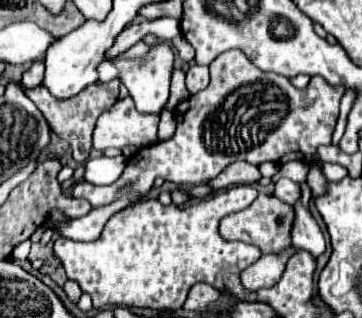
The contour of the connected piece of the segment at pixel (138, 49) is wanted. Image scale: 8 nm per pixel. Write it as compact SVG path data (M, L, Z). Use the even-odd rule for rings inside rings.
M140 41L140 43L136 43L134 47L130 47L130 49L128 49L128 53L118 55L118 57L114 57L112 61L116 61L116 59L134 59L134 57L144 57L148 51L150 51L150 47L148 47L146 43L142 43L142 41Z

